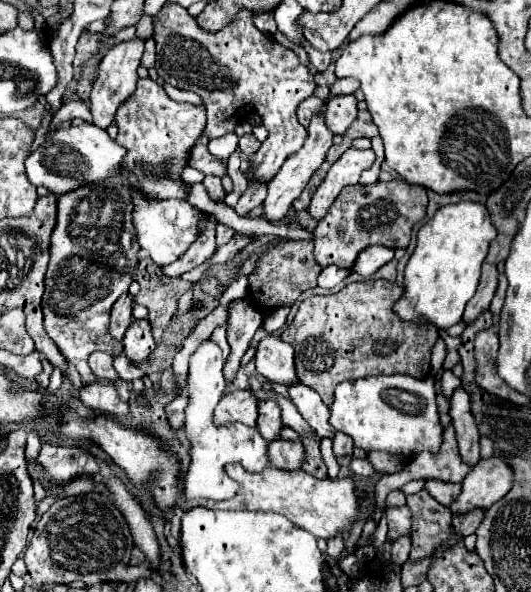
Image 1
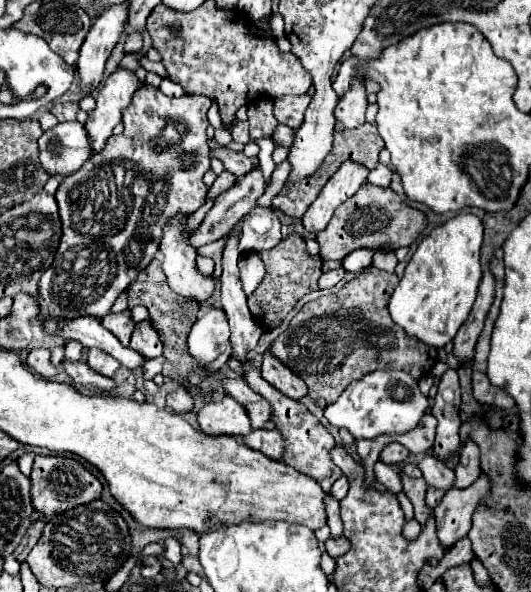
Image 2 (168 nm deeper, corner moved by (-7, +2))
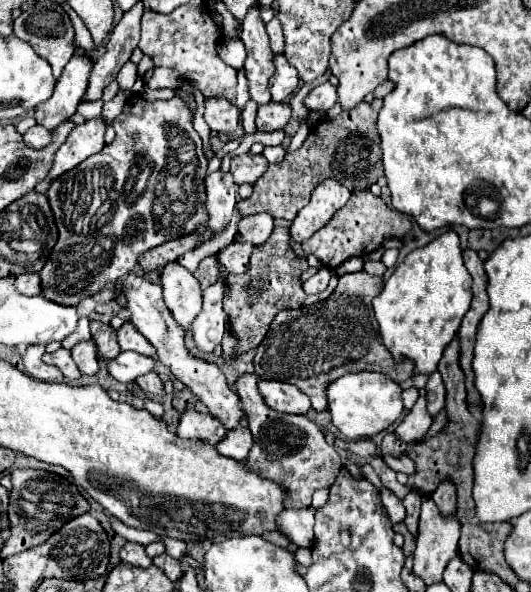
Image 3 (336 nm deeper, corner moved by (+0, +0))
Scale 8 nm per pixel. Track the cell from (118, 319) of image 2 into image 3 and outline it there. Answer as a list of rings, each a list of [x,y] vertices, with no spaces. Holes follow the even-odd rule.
[[[91,322],[91,338],[97,344],[97,358],[105,358],[105,360],[113,360],[119,354],[119,346],[117,346],[117,332],[103,322]]]

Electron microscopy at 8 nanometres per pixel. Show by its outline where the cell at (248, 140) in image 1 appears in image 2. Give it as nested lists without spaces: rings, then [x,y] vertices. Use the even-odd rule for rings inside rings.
[[[238,122],[238,124],[232,124],[230,132],[232,132],[234,142],[242,142],[242,144],[248,144],[248,142],[250,142],[250,130],[248,130],[248,122]]]

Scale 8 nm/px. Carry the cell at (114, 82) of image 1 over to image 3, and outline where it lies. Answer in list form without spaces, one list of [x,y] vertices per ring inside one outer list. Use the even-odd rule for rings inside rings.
[[[101,118],[89,120],[83,126],[77,126],[73,134],[69,134],[61,150],[57,150],[53,166],[49,170],[49,178],[55,180],[61,174],[69,172],[71,168],[79,166],[89,156],[101,152],[101,148],[105,146],[103,134],[105,134],[105,122]]]

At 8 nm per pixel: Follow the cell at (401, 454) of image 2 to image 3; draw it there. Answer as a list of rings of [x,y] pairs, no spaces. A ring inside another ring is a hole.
[[[393,432],[385,434],[385,438],[383,438],[383,442],[381,442],[379,448],[381,448],[383,454],[393,454],[393,456],[401,456],[401,454],[407,452],[407,444],[401,442]]]

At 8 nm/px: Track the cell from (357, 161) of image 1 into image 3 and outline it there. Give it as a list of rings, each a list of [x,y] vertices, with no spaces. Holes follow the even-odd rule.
[[[333,180],[321,182],[313,190],[309,204],[305,204],[295,216],[291,224],[291,240],[305,242],[307,238],[311,238],[317,230],[321,230],[321,226],[325,226],[333,218],[333,214],[339,208],[347,204],[349,196],[351,192],[339,182]]]

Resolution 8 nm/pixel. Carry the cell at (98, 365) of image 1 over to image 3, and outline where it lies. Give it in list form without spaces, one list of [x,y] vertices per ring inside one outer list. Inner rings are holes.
[[[85,340],[85,342],[75,344],[71,348],[71,358],[75,360],[81,374],[89,374],[89,376],[97,374],[99,362],[97,362],[97,348],[95,348],[93,340]]]

